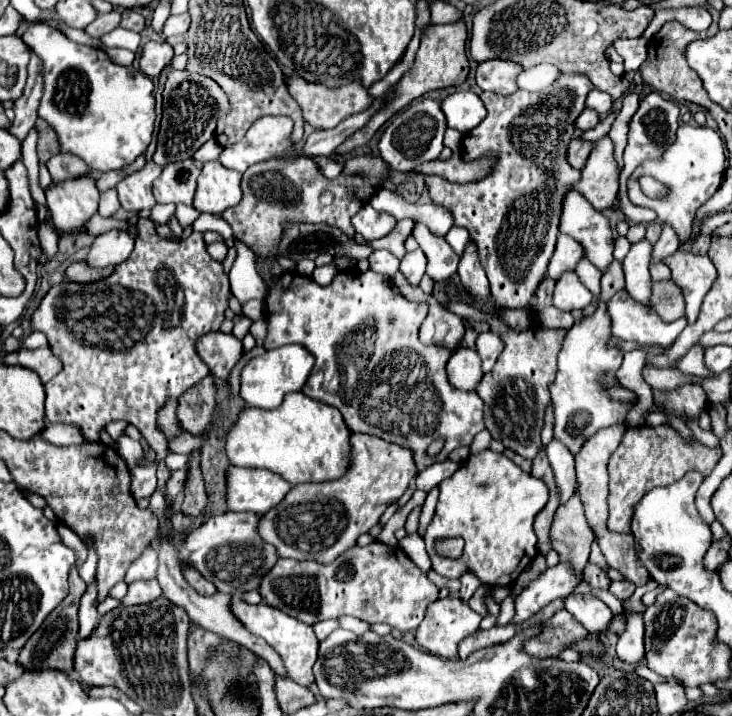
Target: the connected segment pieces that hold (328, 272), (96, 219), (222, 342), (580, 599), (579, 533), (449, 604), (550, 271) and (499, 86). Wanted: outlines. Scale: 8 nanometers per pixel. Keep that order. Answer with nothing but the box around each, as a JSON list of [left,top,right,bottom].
[[313,264,337,286],[87,212,137,236],[197,330,243,380],[565,594,611,634],[550,496,593,580],[415,596,481,658],[547,234,583,280],[477,58,523,96]]

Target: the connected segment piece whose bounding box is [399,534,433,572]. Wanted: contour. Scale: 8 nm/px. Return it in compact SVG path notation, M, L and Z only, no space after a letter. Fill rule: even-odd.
M409 534L399 542L399 548L425 572L431 572L431 558L425 550L425 542L417 534Z

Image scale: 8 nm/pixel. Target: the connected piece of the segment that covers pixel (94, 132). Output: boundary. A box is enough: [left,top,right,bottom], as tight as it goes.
[21,22,155,172]

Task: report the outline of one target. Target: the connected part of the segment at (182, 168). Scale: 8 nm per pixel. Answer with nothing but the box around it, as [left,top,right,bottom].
[153,160,199,204]

